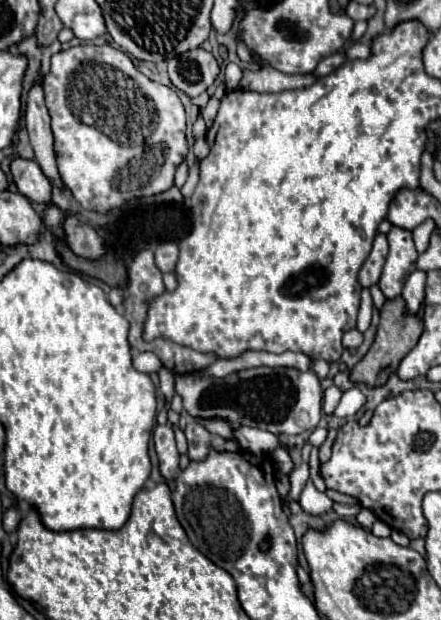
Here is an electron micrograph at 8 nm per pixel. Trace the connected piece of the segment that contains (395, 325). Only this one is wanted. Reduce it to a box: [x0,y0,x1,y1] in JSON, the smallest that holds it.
[350,297,422,387]

